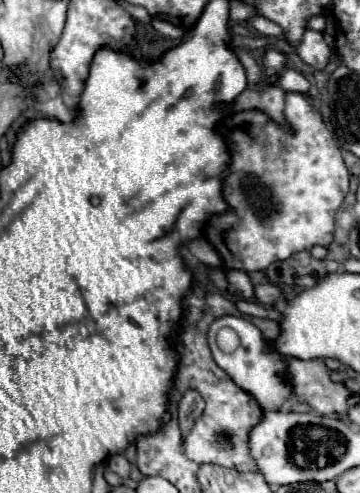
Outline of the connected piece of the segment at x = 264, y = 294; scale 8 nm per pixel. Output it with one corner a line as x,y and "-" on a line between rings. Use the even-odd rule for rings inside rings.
266,283
266,285
258,285
258,287
256,287
256,299
258,299
262,305
272,305
280,295
282,295
282,291
280,291
278,285

